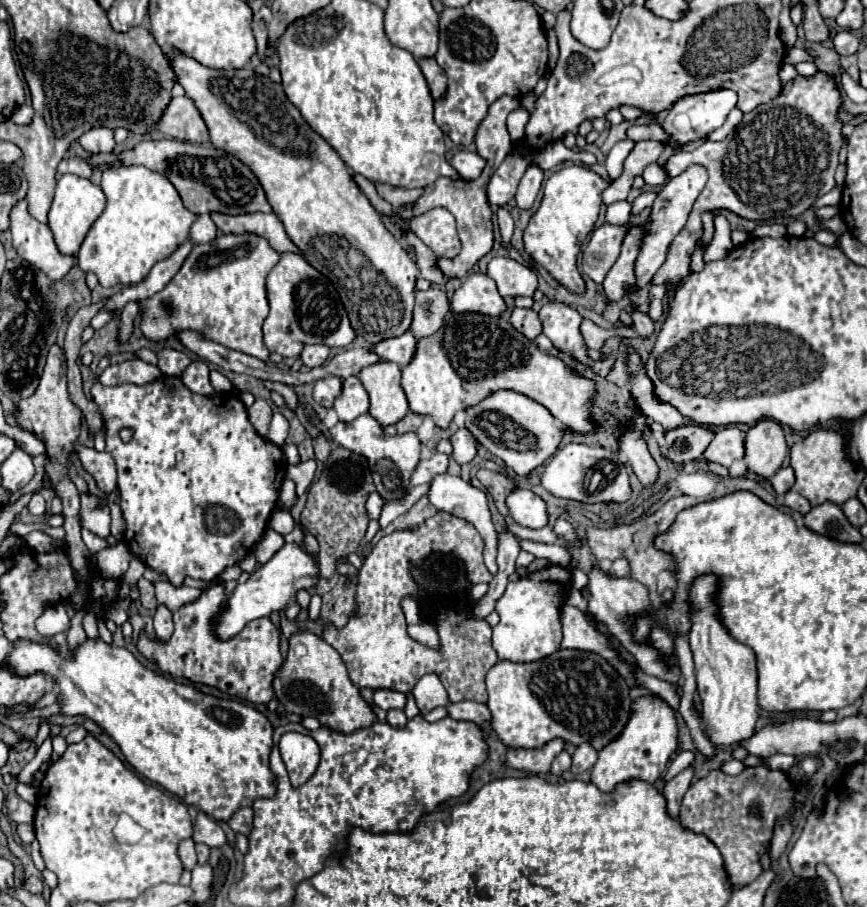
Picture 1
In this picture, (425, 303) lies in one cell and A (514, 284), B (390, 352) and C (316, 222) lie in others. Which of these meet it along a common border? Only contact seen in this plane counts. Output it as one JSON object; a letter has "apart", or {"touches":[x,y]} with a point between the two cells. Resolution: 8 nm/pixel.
{"A":"apart","B":{"touches":[414,334]},"C":{"touches":[412,310]}}

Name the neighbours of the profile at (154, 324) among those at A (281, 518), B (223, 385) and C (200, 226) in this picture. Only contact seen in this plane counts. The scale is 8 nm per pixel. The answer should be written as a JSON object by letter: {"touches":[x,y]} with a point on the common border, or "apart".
{"A":"apart","B":"apart","C":{"touches":[206,242]}}

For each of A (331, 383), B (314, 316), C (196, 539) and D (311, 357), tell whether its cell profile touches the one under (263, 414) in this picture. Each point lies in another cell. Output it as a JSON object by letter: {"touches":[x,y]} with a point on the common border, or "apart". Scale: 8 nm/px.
{"A":"apart","B":"apart","C":{"touches":[252,425]},"D":"apart"}

